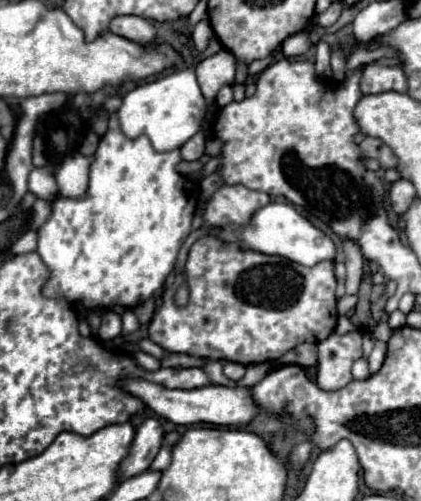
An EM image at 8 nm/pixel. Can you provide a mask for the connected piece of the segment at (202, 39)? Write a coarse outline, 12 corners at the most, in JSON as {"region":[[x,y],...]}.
{"region":[[202,20],[191,34],[197,55],[203,53],[214,33]]}

